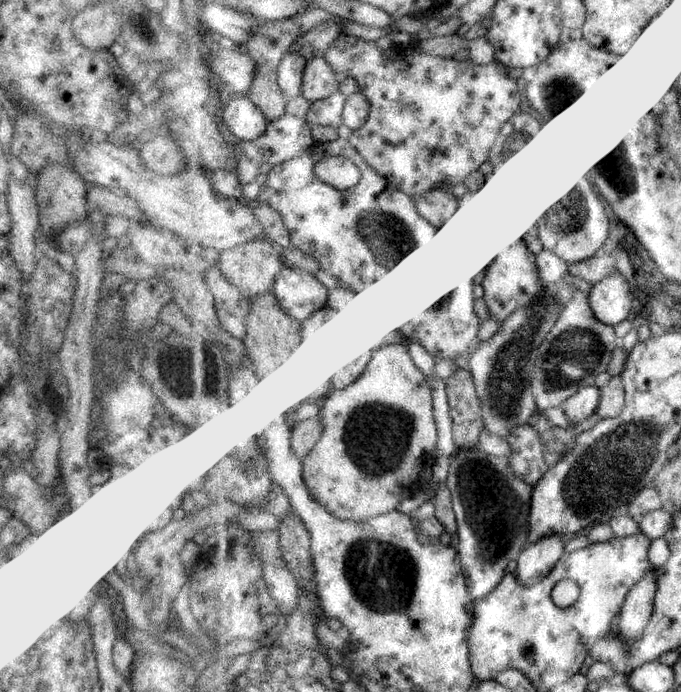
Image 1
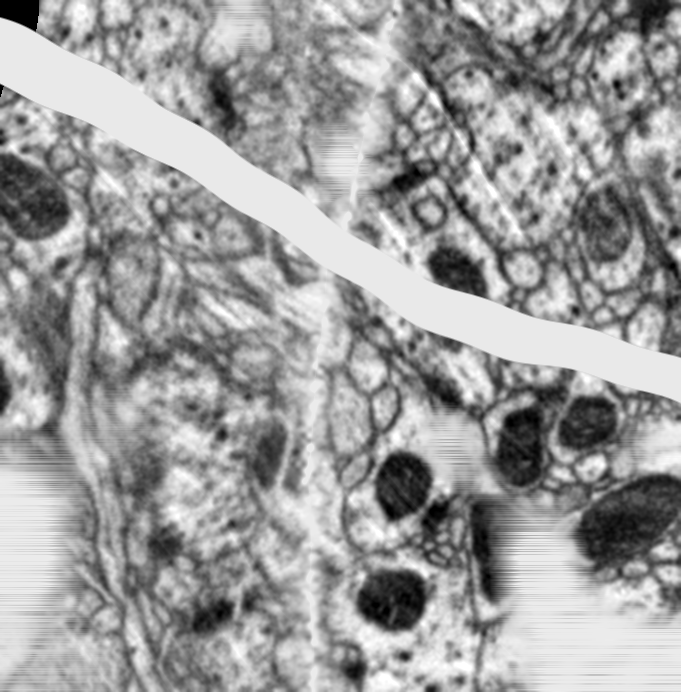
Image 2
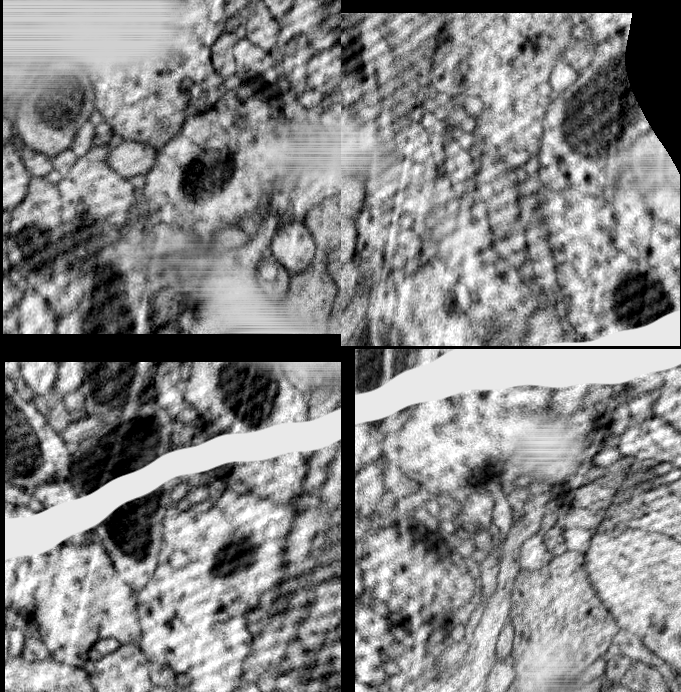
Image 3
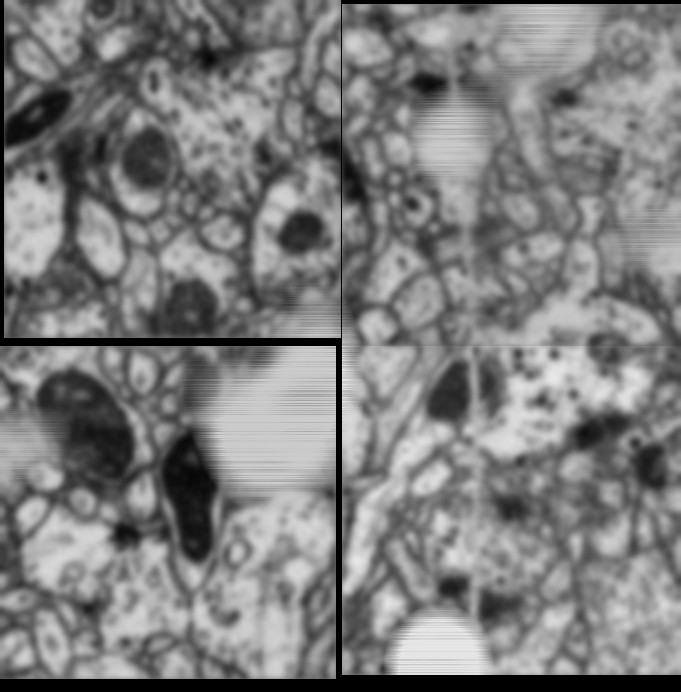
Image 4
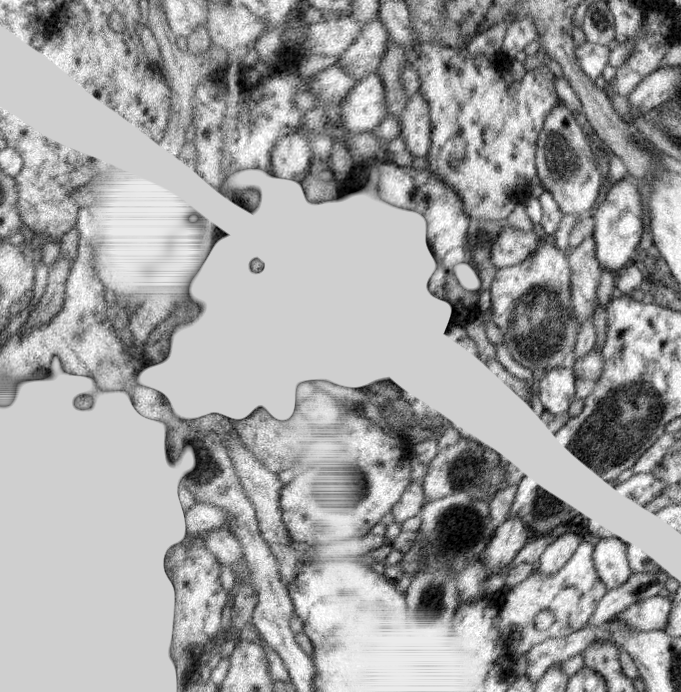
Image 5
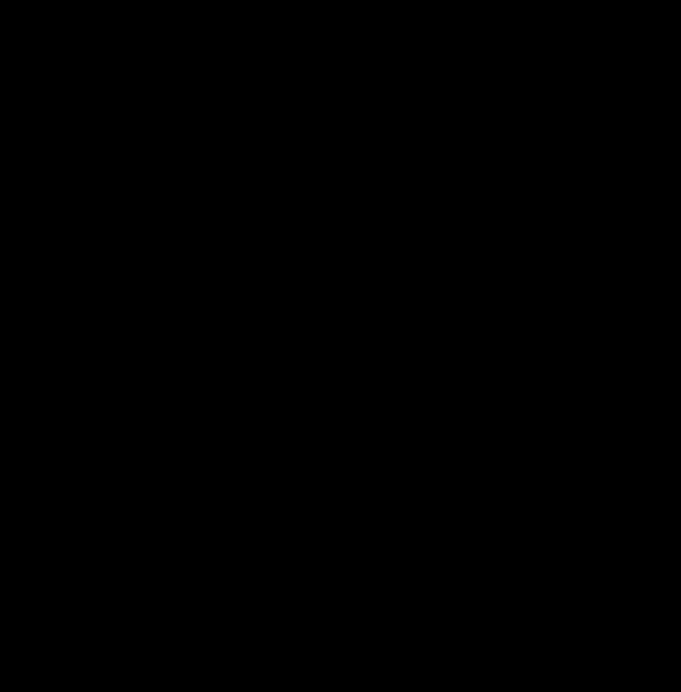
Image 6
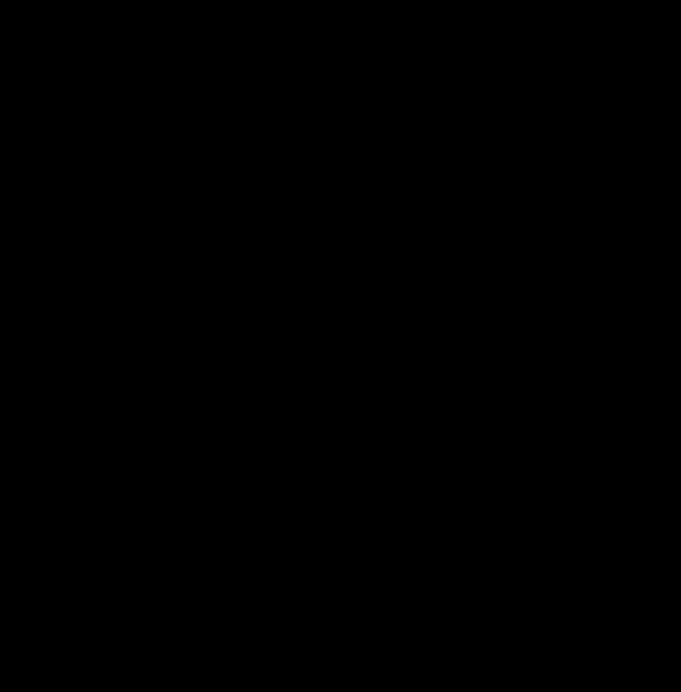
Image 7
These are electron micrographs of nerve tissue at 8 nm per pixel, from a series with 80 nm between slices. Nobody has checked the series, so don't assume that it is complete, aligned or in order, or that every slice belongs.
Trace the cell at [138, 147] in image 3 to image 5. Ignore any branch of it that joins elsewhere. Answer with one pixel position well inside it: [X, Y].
[510, 247]

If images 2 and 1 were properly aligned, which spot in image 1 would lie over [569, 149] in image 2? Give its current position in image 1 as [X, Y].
[479, 97]

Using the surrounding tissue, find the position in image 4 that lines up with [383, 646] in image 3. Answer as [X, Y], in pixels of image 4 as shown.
[439, 609]

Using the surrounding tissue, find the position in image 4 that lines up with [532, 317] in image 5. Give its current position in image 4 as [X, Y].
[193, 306]

